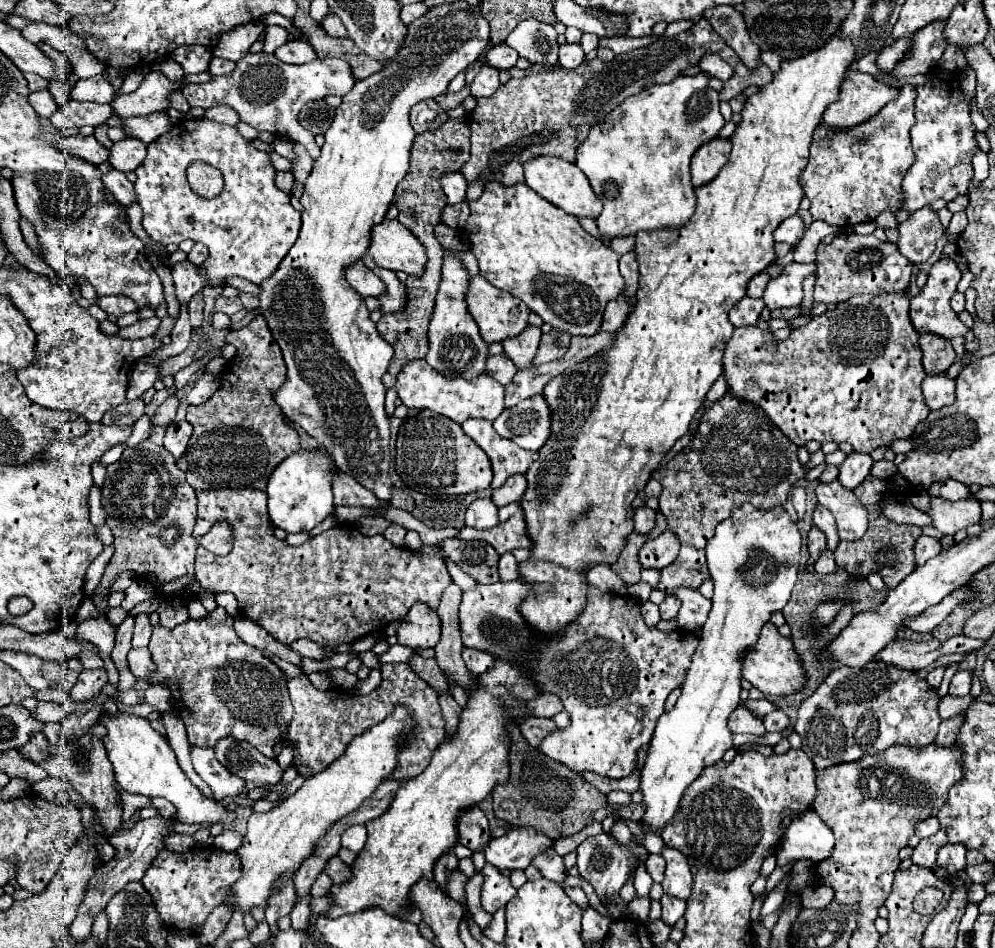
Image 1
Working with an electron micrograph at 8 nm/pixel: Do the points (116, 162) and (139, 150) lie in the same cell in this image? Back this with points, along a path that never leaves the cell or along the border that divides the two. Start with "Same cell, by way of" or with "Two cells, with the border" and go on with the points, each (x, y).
Same cell, by way of (128, 152)

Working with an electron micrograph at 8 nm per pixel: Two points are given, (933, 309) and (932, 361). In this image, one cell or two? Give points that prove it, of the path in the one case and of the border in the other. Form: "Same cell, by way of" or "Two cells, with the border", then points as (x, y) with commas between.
Two cells, with the border (920, 334), (930, 333), (933, 335), (938, 335), (943, 339), (951, 340)

